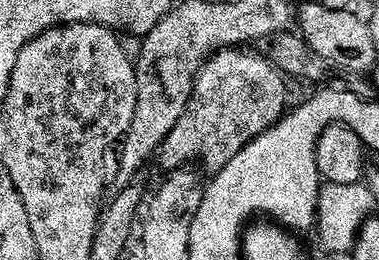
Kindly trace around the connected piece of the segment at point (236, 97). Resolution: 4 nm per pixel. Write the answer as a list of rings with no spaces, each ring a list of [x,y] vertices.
[[[252,49],[217,51],[196,74],[188,108],[159,149],[165,172],[196,165],[192,163],[201,163],[208,173],[221,171],[246,145],[280,122],[289,106],[288,86],[289,80],[263,54],[255,55]]]

